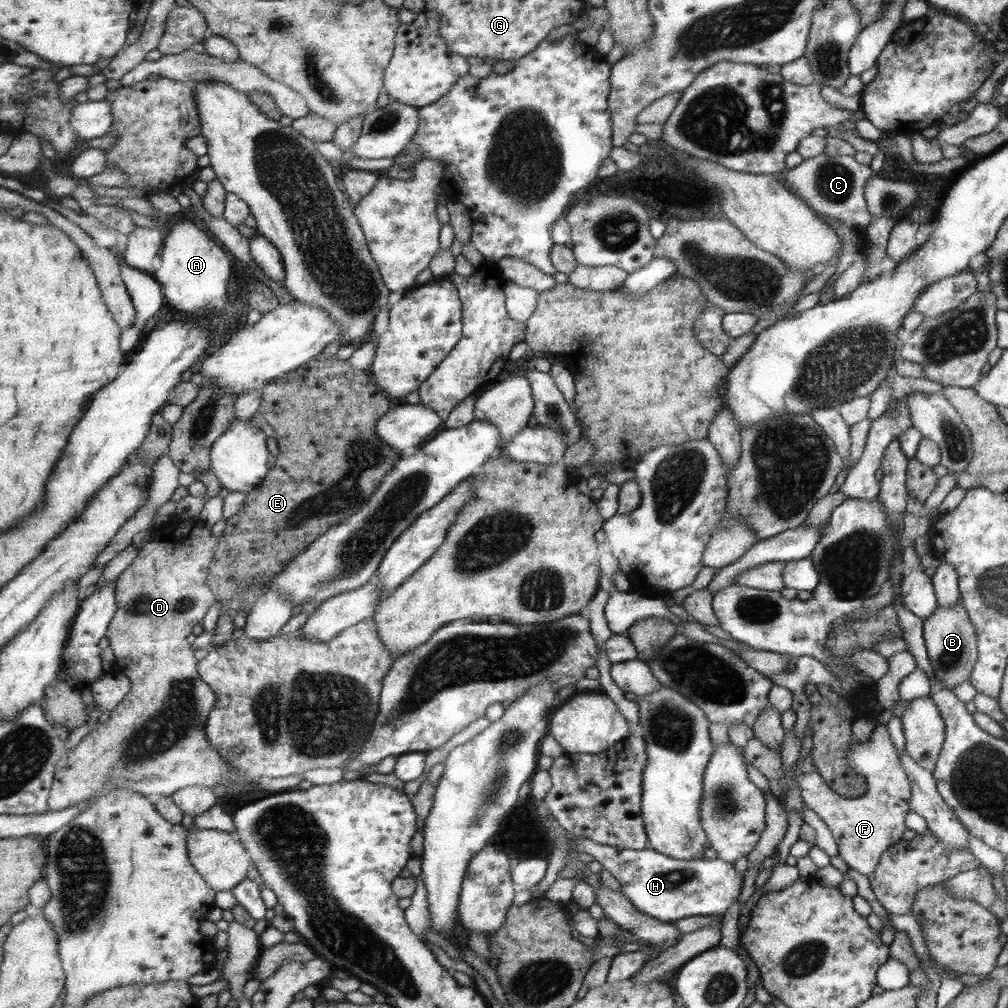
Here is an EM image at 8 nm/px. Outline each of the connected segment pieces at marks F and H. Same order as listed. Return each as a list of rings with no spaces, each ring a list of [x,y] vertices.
[[[875,722],[868,741],[850,744],[848,748],[845,760],[855,774],[865,779],[866,784],[863,797],[853,799],[842,798],[830,790],[823,778],[819,777],[819,773],[815,773],[810,753],[799,764],[795,762],[786,777],[781,769],[779,750],[765,748],[753,737],[741,748],[741,752],[744,761],[753,765],[766,780],[775,780],[777,784],[785,784],[787,788],[797,782],[803,806],[813,811],[827,825],[837,844],[838,856],[855,872],[863,876],[870,875],[878,866],[884,852],[902,838],[906,830],[904,818],[910,810],[911,782],[902,768],[898,753],[893,749],[885,725]]]
[[[573,837],[579,852],[593,856],[619,882],[619,890],[633,908],[659,922],[672,923],[689,916],[723,915],[737,901],[742,878],[733,863],[715,859],[675,860],[650,848],[625,850]]]

